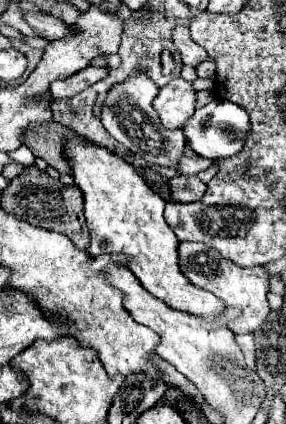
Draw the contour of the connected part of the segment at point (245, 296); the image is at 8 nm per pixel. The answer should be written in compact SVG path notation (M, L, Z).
M181 241L179 243L179 267L181 273L197 287L211 291L215 297L219 297L225 305L233 305L241 309L241 315L233 321L229 321L229 329L233 333L253 333L259 329L269 315L269 303L267 303L267 291L269 291L269 281L263 271L263 267L239 267L233 261L223 259L215 249L203 245L203 243L191 243L191 241Z

